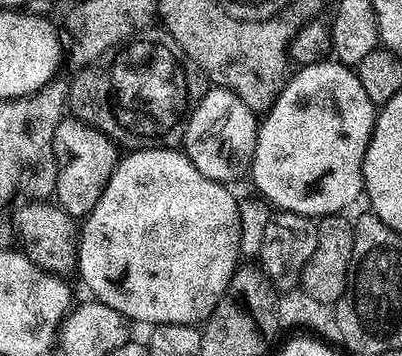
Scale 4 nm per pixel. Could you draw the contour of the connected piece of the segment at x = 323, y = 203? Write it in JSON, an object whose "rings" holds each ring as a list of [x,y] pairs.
{"rings":[[[323,60],[295,69],[276,101],[265,111],[258,127],[254,158],[248,171],[259,190],[255,191],[271,207],[288,214],[325,216],[346,212],[364,194],[362,165],[374,131],[375,117],[375,104],[368,100],[368,92],[364,92],[357,73],[351,67],[343,66],[337,60]]]}

